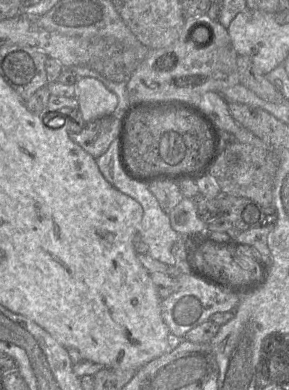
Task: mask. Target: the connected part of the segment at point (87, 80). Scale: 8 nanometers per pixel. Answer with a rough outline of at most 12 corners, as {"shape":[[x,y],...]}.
{"shape":[[93,77],[74,98],[86,123],[112,115],[117,96]]}

